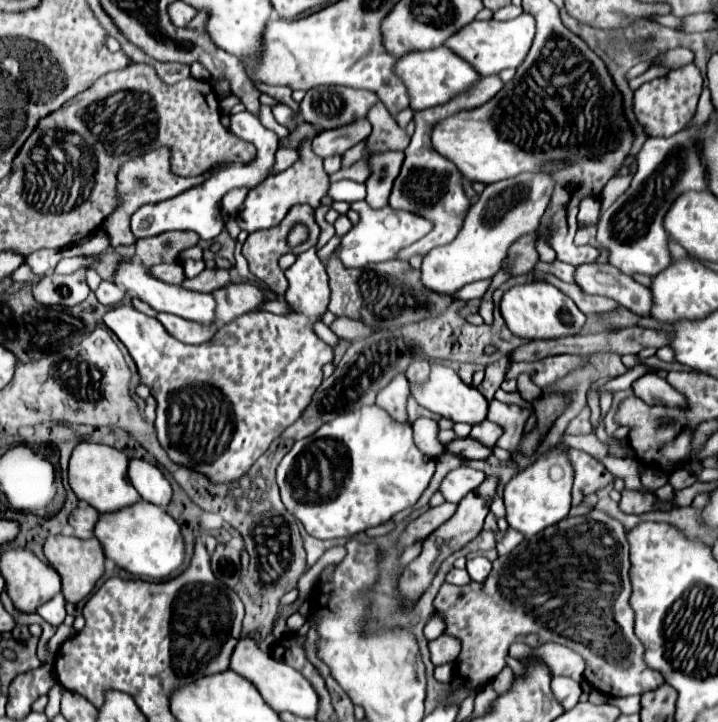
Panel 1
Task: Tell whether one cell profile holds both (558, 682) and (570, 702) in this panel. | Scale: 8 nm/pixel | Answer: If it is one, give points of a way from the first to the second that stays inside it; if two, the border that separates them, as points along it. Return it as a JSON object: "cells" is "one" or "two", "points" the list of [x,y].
{"cells":"one","points":[[573,693]]}

